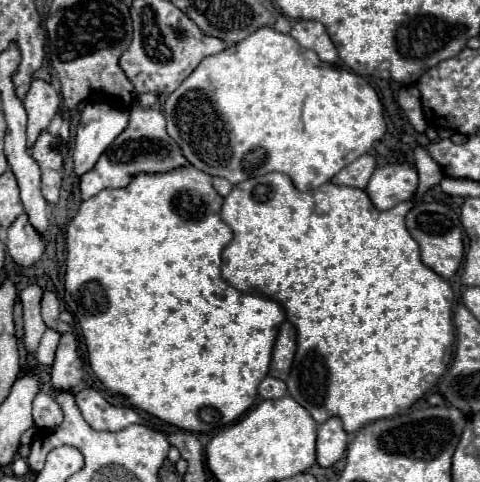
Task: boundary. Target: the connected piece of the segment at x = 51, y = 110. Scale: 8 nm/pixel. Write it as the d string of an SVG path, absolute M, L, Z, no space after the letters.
M33 80L27 96L23 98L29 122L27 122L27 146L31 148L41 130L49 126L53 116L59 110L61 96L57 90L45 80Z

